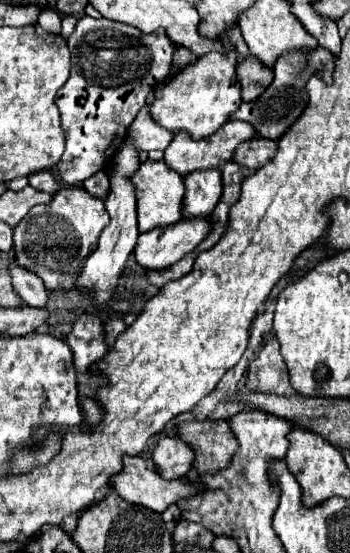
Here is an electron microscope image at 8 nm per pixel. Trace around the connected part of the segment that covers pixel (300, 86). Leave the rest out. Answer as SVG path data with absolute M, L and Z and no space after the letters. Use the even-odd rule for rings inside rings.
M318 46L312 52L294 50L294 52L282 54L274 66L274 82L270 84L270 88L254 104L244 102L238 108L238 112L234 112L232 120L250 122L256 128L258 136L278 140L278 136L282 136L286 132L286 128L290 128L290 122L294 122L304 112L304 108L308 104L308 96L304 92L304 86L306 86L306 80L316 72L316 66L318 66L322 78L326 82L330 82L332 80L332 54L326 52L326 48Z

